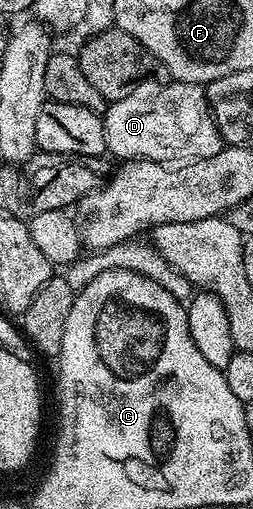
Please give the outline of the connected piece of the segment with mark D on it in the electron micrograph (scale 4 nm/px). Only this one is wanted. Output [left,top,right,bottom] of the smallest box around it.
[102,81,225,165]

